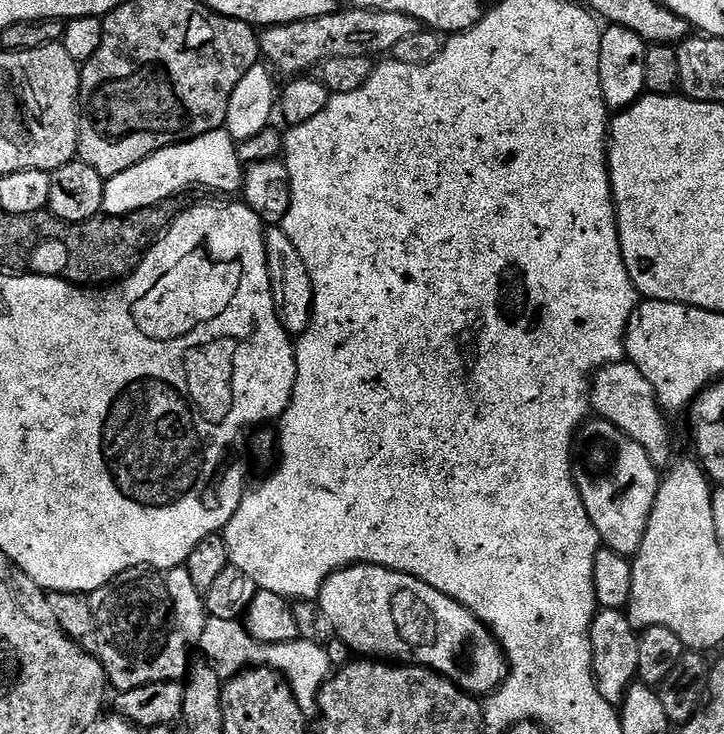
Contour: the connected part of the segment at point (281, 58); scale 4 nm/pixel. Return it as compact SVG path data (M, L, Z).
M349 7L347 11L337 10L322 18L310 18L306 22L290 22L263 29L259 33L261 57L277 73L285 72L285 77L296 78L301 74L311 73L308 72L311 68L312 71L319 69L326 61L336 58L383 57L392 53L398 42L417 39L422 32L422 25L406 14L353 7Z

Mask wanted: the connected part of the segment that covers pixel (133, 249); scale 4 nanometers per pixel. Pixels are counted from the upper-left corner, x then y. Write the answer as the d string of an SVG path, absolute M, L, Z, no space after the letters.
M168 206L143 208L129 216L101 214L84 224L61 223L56 228L58 240L70 250L67 279L81 286L112 286L128 279L144 261L144 255L174 219Z

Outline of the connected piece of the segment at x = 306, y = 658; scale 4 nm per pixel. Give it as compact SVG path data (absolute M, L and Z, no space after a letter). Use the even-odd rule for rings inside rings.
M209 618L206 630L202 630L198 648L199 651L205 652L201 653L216 665L216 671L224 678L238 676L249 668L272 668L280 673L288 681L298 706L308 718L317 715L320 707L320 691L333 671L325 645L302 639L291 640L285 644L263 644L250 638L250 634L239 619L227 621L223 618Z

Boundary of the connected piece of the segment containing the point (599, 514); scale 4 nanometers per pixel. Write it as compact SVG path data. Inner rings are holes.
M592 418L576 433L572 476L576 479L580 497L586 506L586 514L590 514L594 530L598 530L601 545L629 558L635 556L636 551L642 546L642 538L646 538L646 526L650 522L650 514L654 510L662 479L650 454L646 454L646 450L642 450L642 446L638 446L634 438L618 430L618 426L599 418Z

